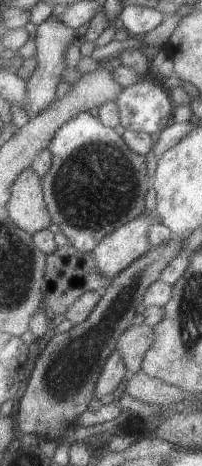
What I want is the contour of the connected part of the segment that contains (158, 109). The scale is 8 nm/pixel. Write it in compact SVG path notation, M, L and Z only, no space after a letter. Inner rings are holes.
M144 79L137 84L122 88L114 103L118 106L119 124L125 130L144 132L155 136L161 129L172 123L174 105L171 102L171 97L160 82L152 81L152 79Z

